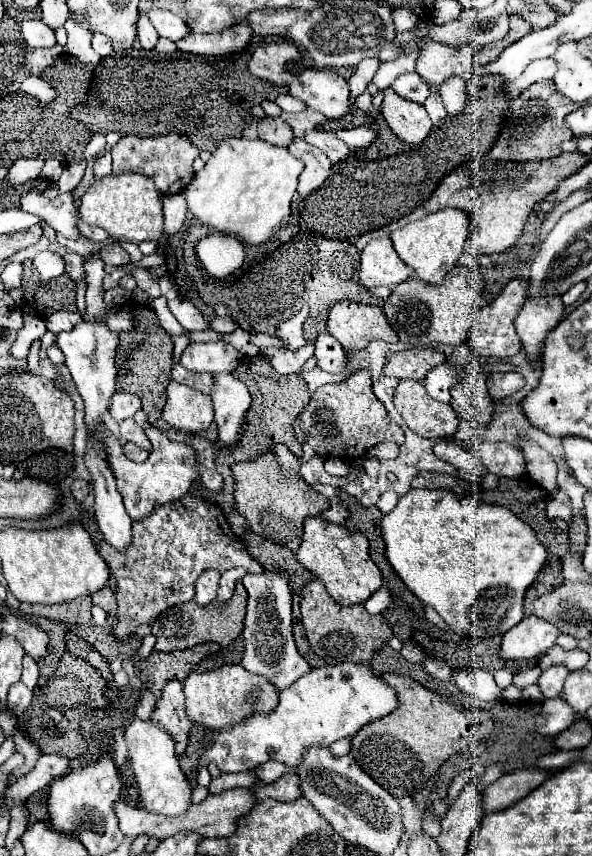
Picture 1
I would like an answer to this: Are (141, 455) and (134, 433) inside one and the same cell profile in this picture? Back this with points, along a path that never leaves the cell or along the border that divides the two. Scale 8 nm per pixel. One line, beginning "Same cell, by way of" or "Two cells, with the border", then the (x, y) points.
Two cells, with the border (124, 442), (133, 442), (134, 444), (137, 444), (140, 448), (147, 450), (149, 453)

